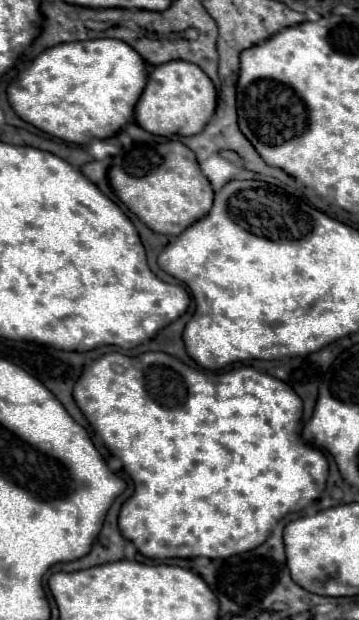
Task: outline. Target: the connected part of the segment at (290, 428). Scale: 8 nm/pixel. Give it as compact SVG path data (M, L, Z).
M112 352L112 354L98 358L96 362L92 362L90 366L84 368L80 380L74 386L74 400L76 400L78 408L84 412L84 416L88 418L88 422L92 424L92 428L104 440L108 450L114 456L120 454L124 470L130 474L130 478L136 486L134 496L128 498L120 510L118 524L120 524L120 532L124 534L124 538L134 542L138 552L146 558L162 560L162 558L204 556L204 558L212 558L212 560L216 560L216 558L224 560L228 556L248 552L248 550L258 548L260 544L266 542L266 538L274 530L276 522L282 520L282 516L286 516L290 512L304 510L306 506L316 502L320 498L320 494L324 492L326 478L328 478L328 460L320 450L308 446L302 440L302 436L298 434L298 426L302 420L302 410L304 410L300 396L286 382L282 382L274 376L262 374L250 366L234 368L228 372L198 372L164 352L146 352L136 358L128 358L124 354Z

